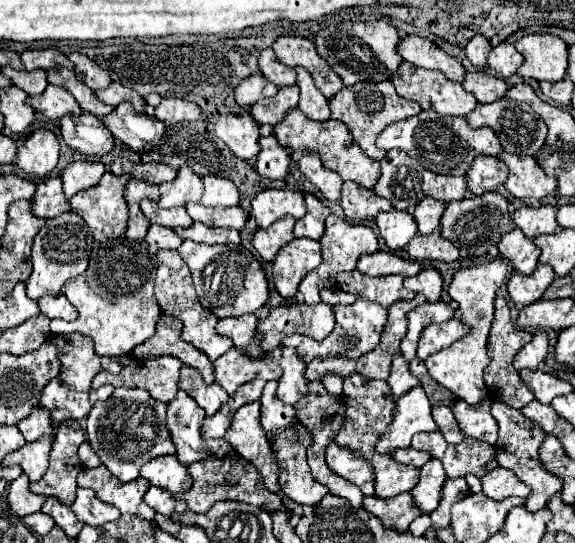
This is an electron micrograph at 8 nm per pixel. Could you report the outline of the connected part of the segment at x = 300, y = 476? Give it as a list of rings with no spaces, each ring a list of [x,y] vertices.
[[[294,420],[290,426],[286,426],[284,430],[280,430],[274,438],[272,438],[272,452],[278,460],[280,466],[280,488],[282,492],[292,498],[298,504],[306,504],[306,506],[314,506],[322,500],[322,496],[328,494],[328,488],[324,484],[320,484],[318,480],[314,480],[308,464],[306,464],[306,450],[308,446],[312,446],[312,434],[308,432],[308,428]]]

